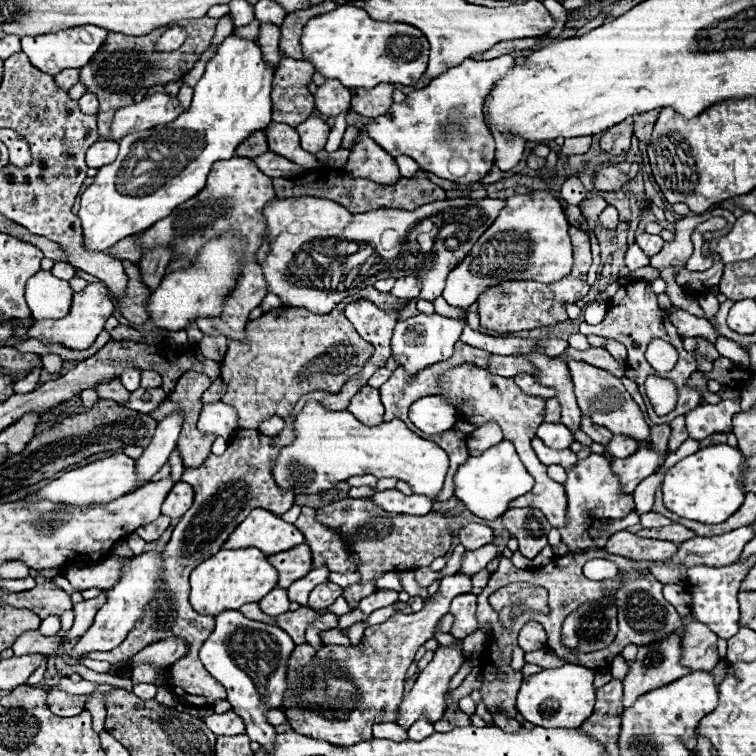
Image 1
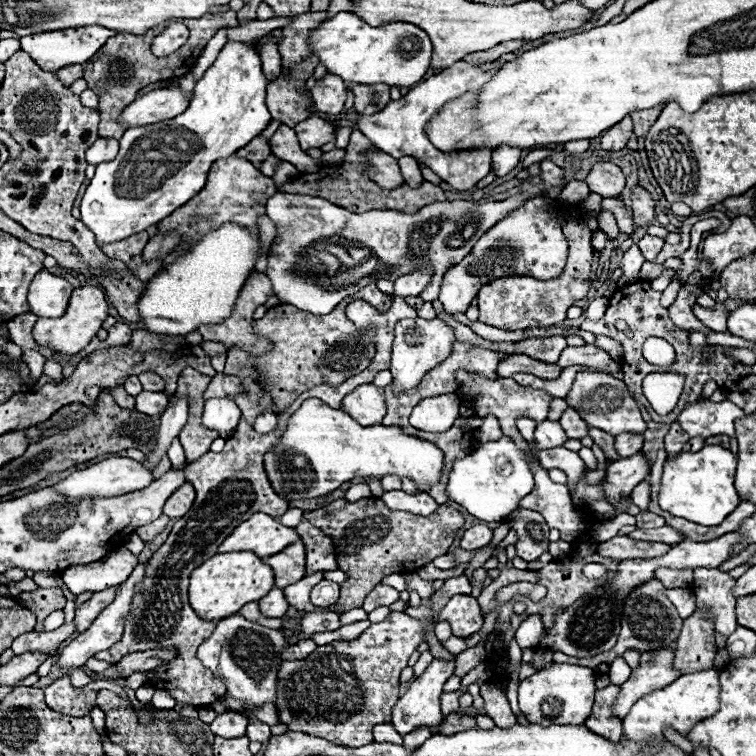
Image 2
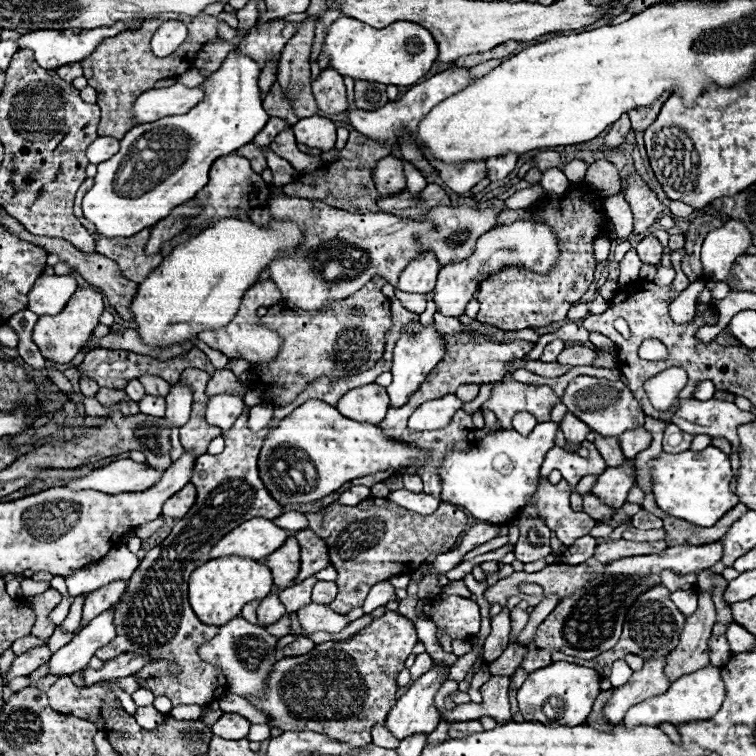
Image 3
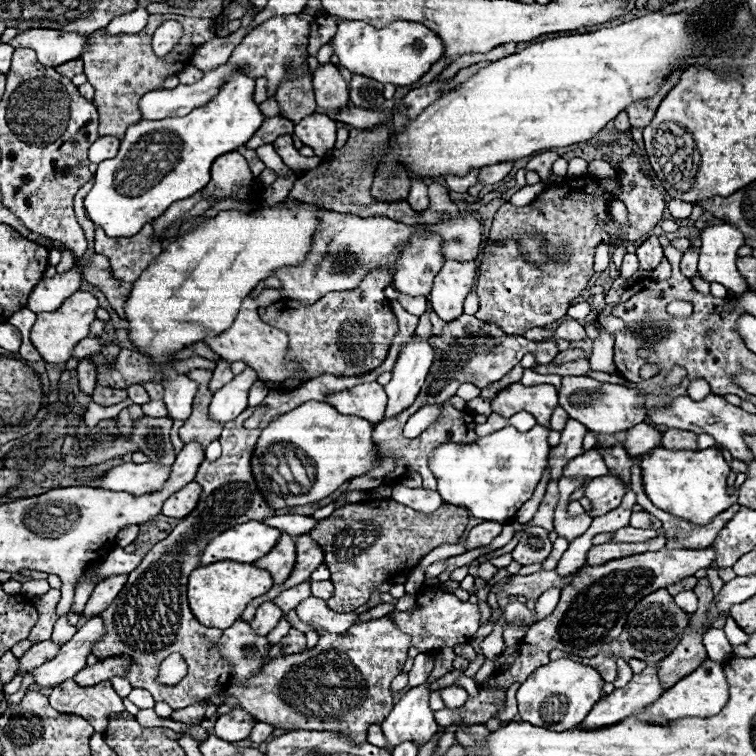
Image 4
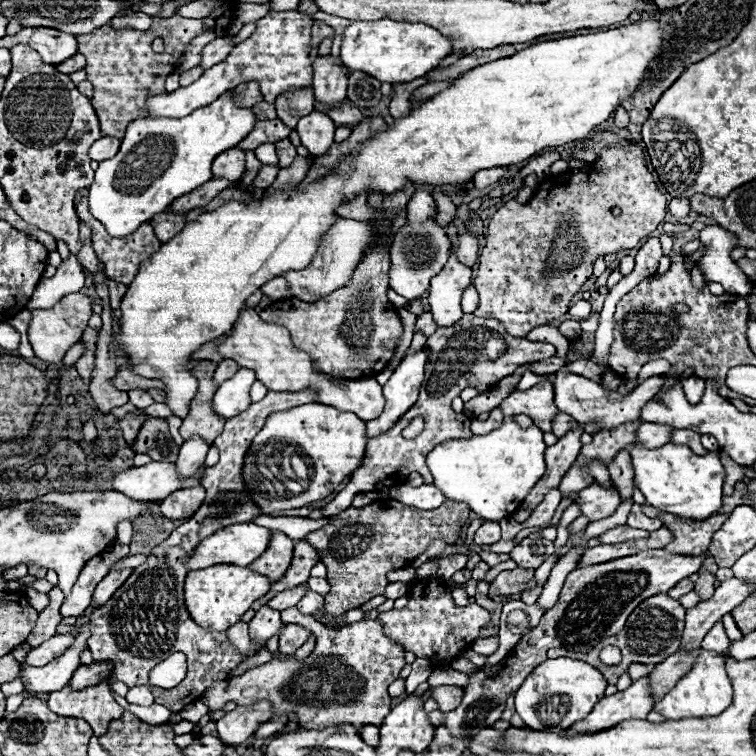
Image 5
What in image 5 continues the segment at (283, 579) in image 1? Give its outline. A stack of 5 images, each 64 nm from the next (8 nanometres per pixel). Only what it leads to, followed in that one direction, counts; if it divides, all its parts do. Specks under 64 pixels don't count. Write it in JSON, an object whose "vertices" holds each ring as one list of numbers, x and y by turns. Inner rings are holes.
{"vertices":[[274,532,266,552,260,558,256,558,248,568,268,576,272,582,278,582,290,568,292,552,294,552,294,542,286,534]]}

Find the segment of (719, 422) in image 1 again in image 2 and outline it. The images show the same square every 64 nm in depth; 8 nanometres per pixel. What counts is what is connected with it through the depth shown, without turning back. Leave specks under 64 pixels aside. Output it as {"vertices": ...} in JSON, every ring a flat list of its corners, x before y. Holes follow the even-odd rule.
{"vertices":[[700,400,692,406,686,406,680,412,678,422,692,438,694,436,710,438,718,434,734,436,734,420,744,416,746,414,742,412,742,408,732,404,730,400,724,400,724,402]]}

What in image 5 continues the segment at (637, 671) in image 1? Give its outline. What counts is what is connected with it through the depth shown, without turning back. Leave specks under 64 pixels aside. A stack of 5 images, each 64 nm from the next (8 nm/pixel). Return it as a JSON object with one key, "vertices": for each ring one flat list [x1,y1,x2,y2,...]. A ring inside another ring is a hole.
{"vertices":[[644,676,634,680,624,692,604,696,584,720,570,726,564,734,592,734,618,726,624,720,644,720,652,706,654,698,650,692,650,678]]}

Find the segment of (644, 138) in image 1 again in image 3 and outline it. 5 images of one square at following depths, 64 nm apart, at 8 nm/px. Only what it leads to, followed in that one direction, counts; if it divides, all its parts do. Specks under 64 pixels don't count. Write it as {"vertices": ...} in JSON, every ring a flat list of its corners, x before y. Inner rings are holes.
{"vertices":[[664,94,664,96,662,96,660,100,656,100,652,106,630,110,628,116,630,116,630,120,632,120,632,130,634,130,634,132,644,132,644,130,646,130,646,128,656,120,656,116,658,116,660,108,664,106,666,98,668,98,668,96]]}

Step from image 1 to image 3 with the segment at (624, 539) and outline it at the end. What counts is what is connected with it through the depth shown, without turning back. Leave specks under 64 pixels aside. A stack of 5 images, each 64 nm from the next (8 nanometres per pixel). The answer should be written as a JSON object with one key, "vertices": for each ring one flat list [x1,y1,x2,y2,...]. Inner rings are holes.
{"vertices":[[612,540,612,542,604,542,596,546,594,558,598,562,612,562,612,560,620,560,620,558,628,558,628,556,644,556,644,554,654,554,654,552,662,552,666,546,666,542,632,542,632,540]]}

